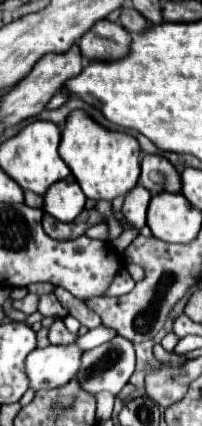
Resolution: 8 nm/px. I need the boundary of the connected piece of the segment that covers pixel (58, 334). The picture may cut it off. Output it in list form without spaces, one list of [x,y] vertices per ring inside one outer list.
[[[57,318],[51,326],[49,326],[49,342],[51,344],[69,344],[73,342],[77,336],[73,336],[71,332],[67,332],[65,324],[61,318]]]

